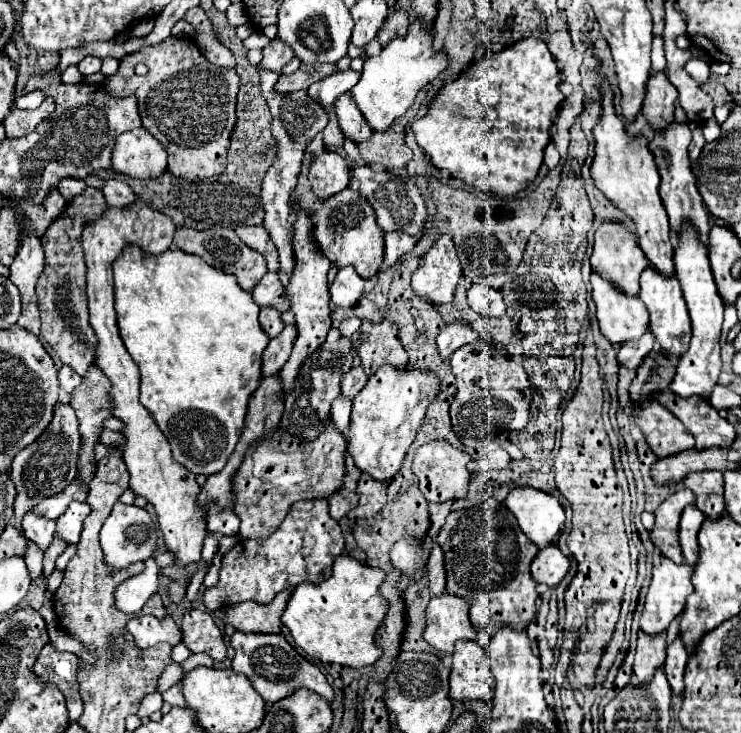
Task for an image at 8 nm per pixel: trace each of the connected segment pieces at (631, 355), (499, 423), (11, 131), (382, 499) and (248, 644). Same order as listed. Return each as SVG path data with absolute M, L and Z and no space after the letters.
M646 328L646 332L638 338L638 340L630 340L630 342L624 342L618 350L618 360L620 364L628 366L628 368L638 368L642 358L654 348L654 336L652 336L652 330Z
M476 340L452 354L450 368L456 376L458 390L450 407L450 417L456 436L464 444L466 440L494 438L500 432L522 430L526 426L532 386L524 368L512 362L504 350L494 350L490 342Z
M44 98L42 106L36 108L36 110L20 110L20 108L14 108L6 120L4 120L4 128L6 128L6 136L8 138L18 138L18 136L24 136L28 132L32 132L32 128L38 126L40 120L44 120L48 116L48 112L52 112L56 106L54 106L54 100L52 98Z
M362 474L358 482L360 502L356 508L352 508L352 512L348 512L348 518L356 520L356 518L370 518L378 514L386 504L386 488L388 488L388 482L378 482L378 480L372 480L372 476Z
M236 632L230 638L230 644L234 648L234 658L232 658L232 670L248 676L252 682L254 690L264 698L266 704L274 704L284 700L284 696L290 696L292 692L298 692L300 688L308 688L316 692L318 696L324 696L328 704L334 700L334 690L328 684L326 676L320 672L318 666L308 662L304 656L292 648L282 634L242 634Z

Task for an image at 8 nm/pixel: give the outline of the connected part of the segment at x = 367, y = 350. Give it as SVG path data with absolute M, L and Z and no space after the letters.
M368 320L362 322L360 334L366 336L366 340L358 348L358 356L364 364L364 372L372 376L376 368L384 364L392 364L394 368L404 368L408 362L408 354L404 352L396 326L392 322L380 322L372 324Z

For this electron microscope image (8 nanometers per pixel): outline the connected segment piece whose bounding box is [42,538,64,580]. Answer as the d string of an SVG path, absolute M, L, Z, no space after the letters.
M54 538L54 542L50 544L50 548L44 552L44 572L42 572L42 576L48 580L50 578L50 574L54 572L54 560L60 556L64 552L64 544L58 540L58 538Z

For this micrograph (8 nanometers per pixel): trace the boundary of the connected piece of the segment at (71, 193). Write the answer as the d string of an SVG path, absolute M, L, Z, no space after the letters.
M62 178L60 184L58 184L58 190L60 190L60 194L62 194L66 200L72 200L72 198L78 196L84 188L86 188L86 180L76 180L76 178Z

